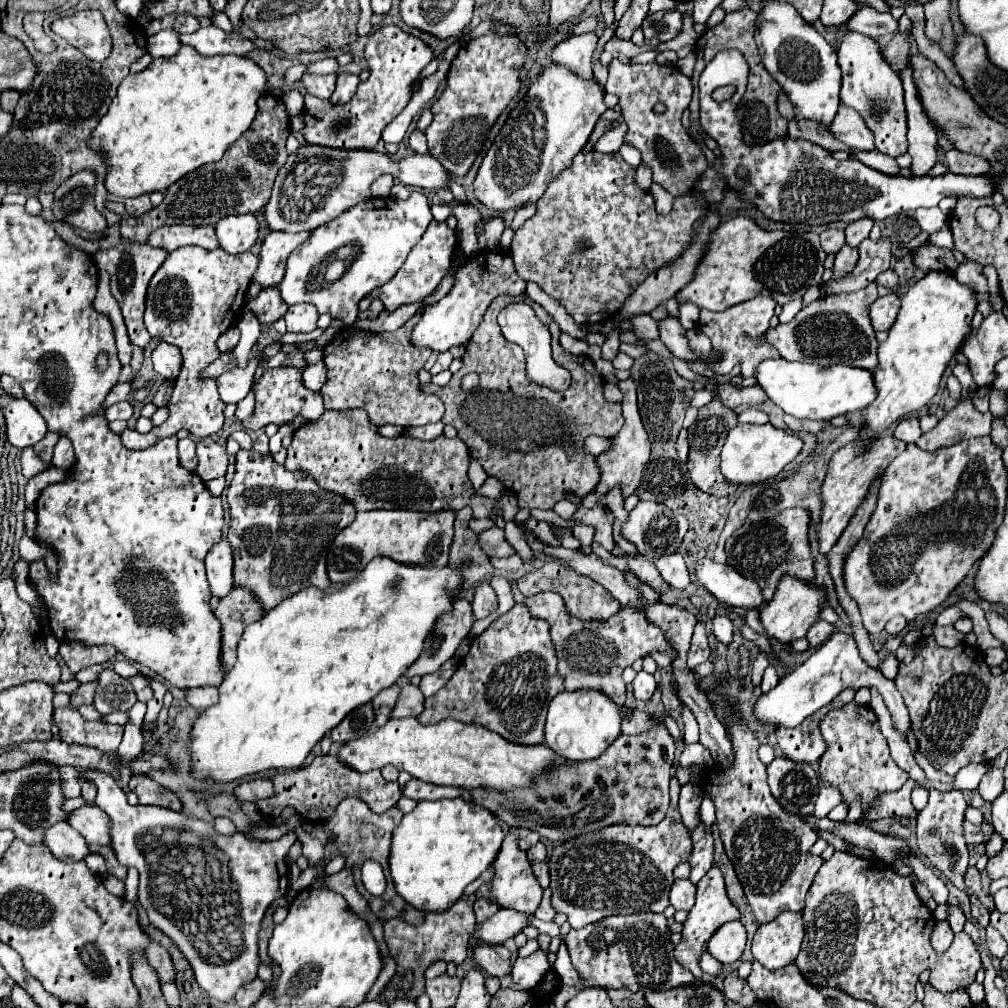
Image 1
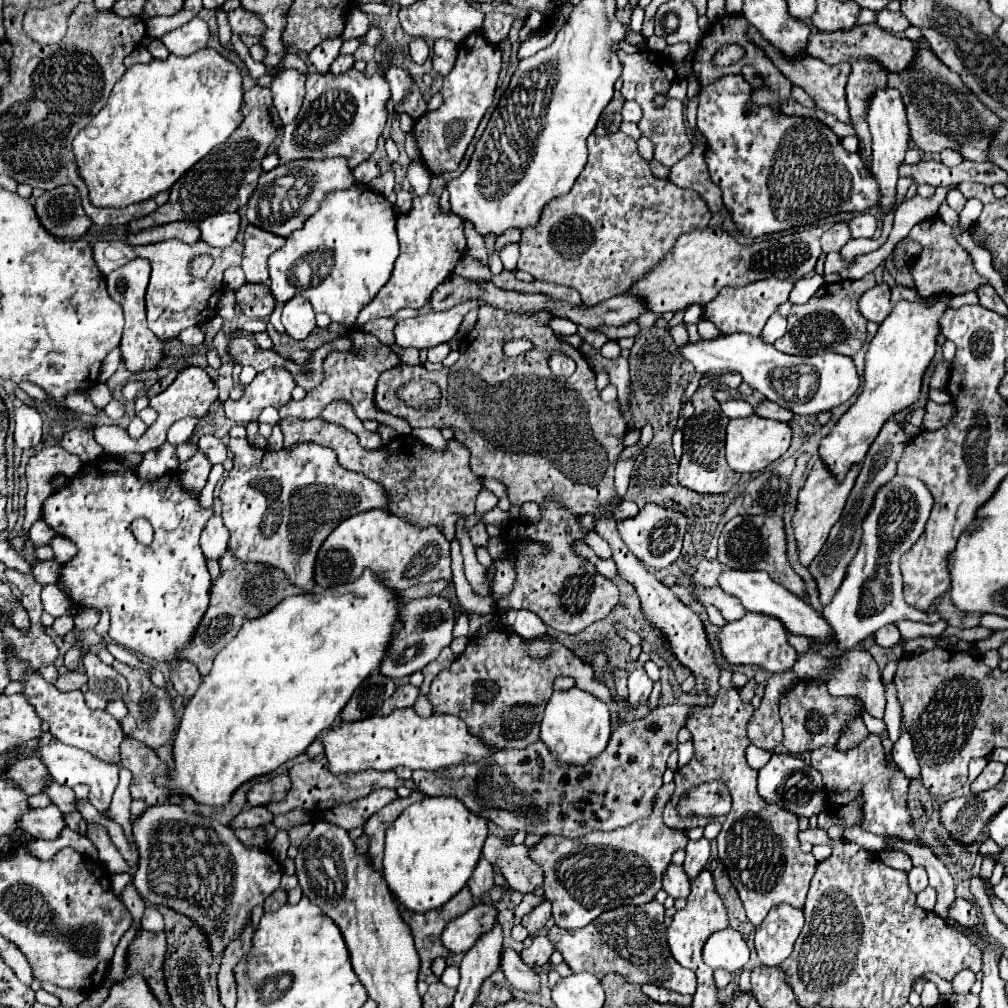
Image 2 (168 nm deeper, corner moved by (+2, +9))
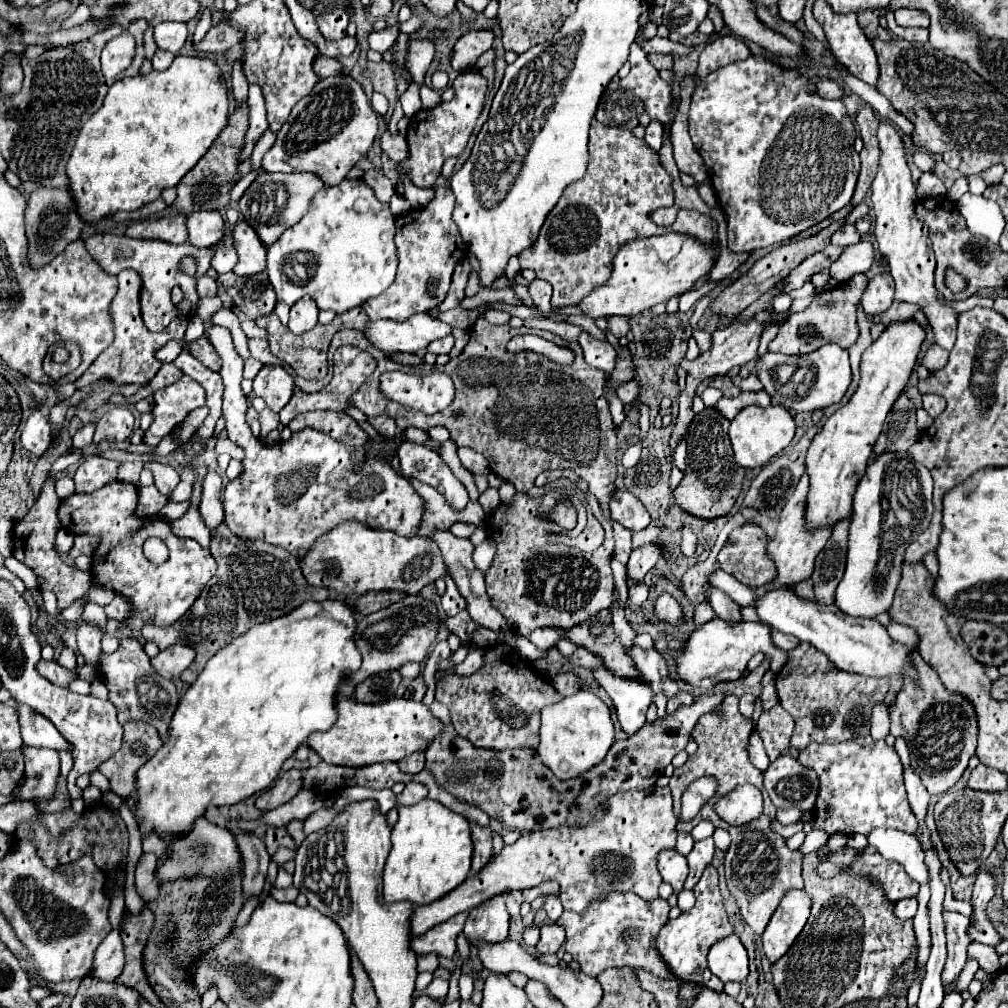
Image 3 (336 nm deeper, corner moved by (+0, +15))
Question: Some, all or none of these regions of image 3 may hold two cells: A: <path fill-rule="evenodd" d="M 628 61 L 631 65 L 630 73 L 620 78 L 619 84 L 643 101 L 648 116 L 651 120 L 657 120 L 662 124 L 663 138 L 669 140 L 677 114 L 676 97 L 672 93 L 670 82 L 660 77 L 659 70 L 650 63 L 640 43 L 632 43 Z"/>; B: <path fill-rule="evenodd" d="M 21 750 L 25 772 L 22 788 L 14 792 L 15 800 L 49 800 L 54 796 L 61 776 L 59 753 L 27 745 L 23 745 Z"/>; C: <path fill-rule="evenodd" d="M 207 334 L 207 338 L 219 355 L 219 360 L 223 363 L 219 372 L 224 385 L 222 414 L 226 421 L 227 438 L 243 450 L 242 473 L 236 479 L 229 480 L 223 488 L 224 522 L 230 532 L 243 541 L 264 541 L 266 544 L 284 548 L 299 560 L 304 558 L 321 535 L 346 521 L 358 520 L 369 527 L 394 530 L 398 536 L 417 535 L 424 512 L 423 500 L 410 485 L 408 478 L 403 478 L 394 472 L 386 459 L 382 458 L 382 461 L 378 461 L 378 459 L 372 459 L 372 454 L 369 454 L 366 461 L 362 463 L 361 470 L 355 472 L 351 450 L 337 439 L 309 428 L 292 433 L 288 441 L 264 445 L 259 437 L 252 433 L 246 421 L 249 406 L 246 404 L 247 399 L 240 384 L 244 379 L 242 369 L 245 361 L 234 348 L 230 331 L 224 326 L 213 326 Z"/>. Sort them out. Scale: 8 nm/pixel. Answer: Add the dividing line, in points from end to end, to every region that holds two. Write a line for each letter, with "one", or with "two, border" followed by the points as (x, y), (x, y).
A: one
B: one
C: one

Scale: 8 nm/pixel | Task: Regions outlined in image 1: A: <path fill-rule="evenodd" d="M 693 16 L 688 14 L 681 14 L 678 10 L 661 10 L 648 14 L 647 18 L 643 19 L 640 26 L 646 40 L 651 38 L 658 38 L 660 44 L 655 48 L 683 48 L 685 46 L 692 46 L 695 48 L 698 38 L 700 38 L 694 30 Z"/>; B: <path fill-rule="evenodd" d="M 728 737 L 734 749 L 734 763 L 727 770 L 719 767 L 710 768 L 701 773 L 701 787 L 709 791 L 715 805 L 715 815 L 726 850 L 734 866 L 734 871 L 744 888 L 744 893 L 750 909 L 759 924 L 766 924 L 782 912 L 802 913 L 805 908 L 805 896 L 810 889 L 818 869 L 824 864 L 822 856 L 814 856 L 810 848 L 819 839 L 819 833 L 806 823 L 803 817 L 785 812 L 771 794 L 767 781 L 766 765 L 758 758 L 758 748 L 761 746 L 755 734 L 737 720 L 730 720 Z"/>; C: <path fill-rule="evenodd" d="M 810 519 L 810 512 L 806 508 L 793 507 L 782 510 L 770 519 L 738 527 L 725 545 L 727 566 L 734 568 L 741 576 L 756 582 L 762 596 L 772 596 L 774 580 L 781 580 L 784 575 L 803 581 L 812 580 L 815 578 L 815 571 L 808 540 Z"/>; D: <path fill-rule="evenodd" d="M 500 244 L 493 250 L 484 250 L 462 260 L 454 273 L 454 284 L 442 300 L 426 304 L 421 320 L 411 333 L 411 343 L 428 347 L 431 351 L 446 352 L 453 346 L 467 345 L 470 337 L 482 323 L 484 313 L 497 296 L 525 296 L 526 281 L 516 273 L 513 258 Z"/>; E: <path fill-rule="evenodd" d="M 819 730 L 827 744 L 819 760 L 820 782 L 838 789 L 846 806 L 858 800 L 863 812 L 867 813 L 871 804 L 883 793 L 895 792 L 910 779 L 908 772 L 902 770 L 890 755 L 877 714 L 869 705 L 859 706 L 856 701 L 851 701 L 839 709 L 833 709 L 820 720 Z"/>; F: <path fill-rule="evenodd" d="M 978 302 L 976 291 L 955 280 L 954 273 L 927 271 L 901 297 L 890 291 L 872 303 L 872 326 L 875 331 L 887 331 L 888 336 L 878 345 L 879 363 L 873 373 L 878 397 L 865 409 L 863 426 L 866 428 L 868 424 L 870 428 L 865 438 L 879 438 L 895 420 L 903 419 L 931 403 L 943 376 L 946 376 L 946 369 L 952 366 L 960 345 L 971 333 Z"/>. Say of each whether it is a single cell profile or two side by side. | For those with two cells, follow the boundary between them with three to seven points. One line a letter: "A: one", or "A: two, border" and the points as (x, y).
A: two, border (683, 14), (680, 31), (671, 39), (660, 43)
B: one
C: one
D: one
E: one
F: two, border (901, 297), (899, 311), (895, 320), (886, 330)

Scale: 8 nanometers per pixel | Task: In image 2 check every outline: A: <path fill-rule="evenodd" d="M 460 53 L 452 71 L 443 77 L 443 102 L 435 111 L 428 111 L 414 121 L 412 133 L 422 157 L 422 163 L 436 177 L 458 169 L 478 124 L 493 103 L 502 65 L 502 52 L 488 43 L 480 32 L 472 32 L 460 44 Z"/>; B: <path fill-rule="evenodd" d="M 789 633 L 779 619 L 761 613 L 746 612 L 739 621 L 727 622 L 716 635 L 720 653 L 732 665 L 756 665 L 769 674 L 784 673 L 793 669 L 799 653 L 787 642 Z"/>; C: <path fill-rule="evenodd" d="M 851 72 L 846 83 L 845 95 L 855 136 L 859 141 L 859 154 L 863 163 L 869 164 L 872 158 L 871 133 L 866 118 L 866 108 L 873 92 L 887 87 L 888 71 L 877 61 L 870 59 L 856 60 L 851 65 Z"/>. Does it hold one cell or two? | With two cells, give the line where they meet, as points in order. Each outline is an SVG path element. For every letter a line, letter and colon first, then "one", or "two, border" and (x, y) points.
A: one
B: one
C: one

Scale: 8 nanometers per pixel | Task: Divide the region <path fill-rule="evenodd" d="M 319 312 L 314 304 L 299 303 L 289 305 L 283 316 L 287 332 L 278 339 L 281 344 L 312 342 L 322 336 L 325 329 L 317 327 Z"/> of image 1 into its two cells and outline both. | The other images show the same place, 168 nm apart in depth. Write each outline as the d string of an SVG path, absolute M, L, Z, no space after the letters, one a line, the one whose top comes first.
M299 303L289 305L289 308L283 316L288 332L306 333L317 328L319 312L314 304Z
M320 327L315 328L313 331L306 333L292 333L292 332L286 332L281 336L280 339L278 339L278 342L281 344L298 344L298 343L304 343L304 342L312 342L314 340L317 340L317 338L320 338L322 336L325 329L322 329Z

